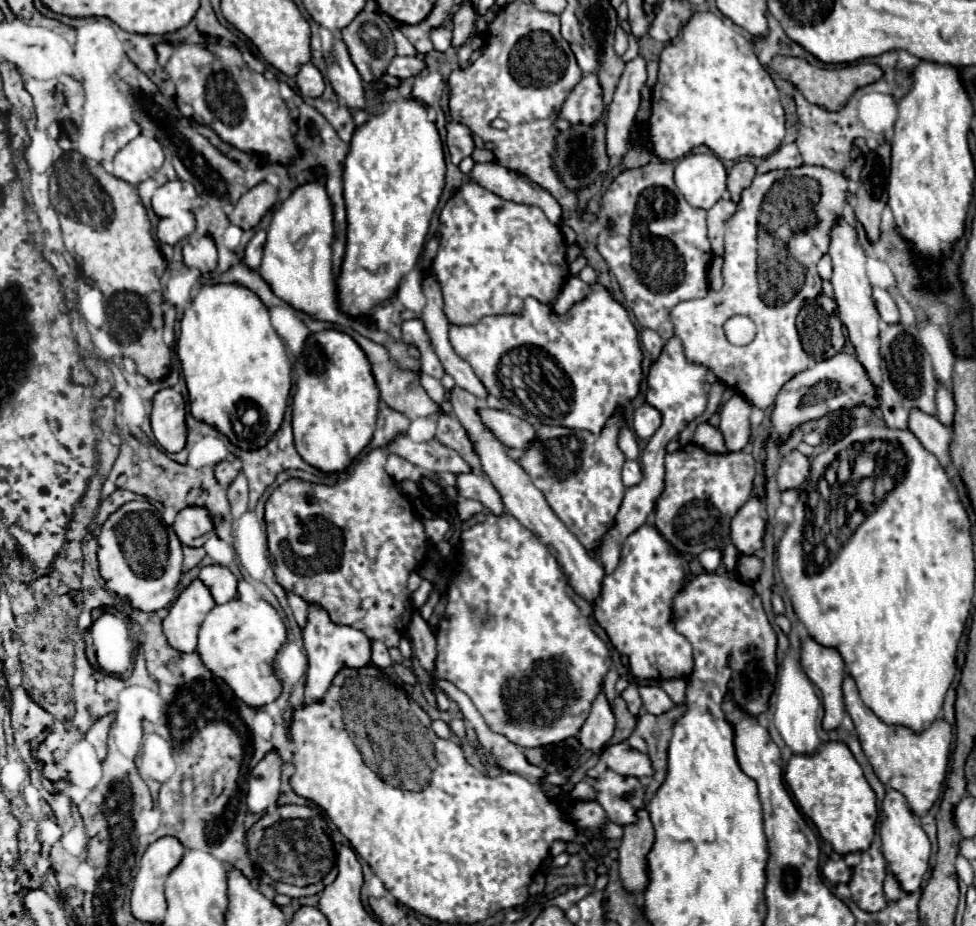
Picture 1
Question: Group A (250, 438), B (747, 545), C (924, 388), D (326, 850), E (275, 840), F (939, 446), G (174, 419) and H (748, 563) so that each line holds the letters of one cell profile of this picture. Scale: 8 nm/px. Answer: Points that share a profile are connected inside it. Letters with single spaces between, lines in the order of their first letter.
A
B
C
D E
F
G
H

